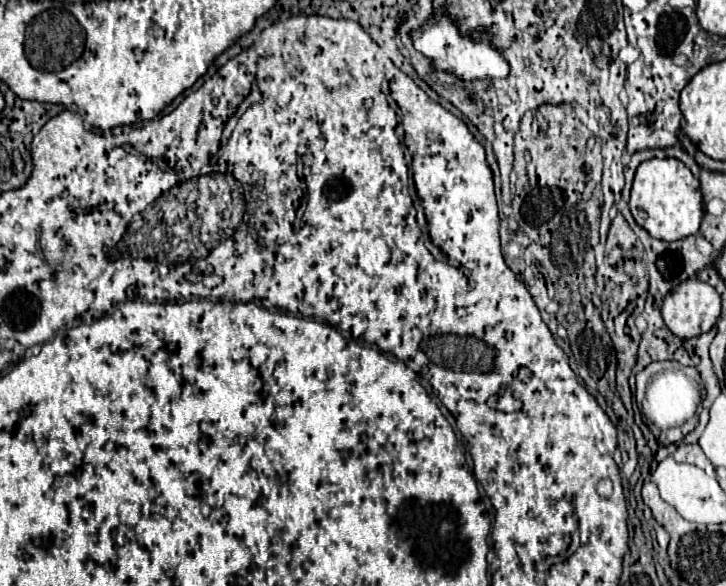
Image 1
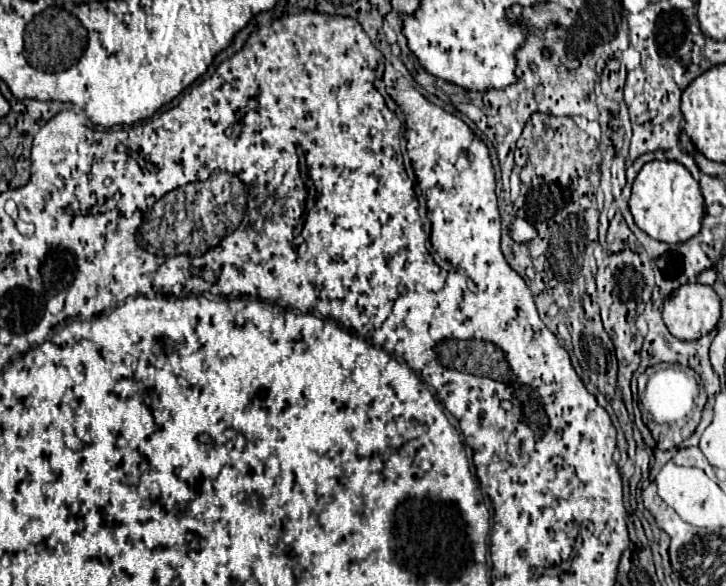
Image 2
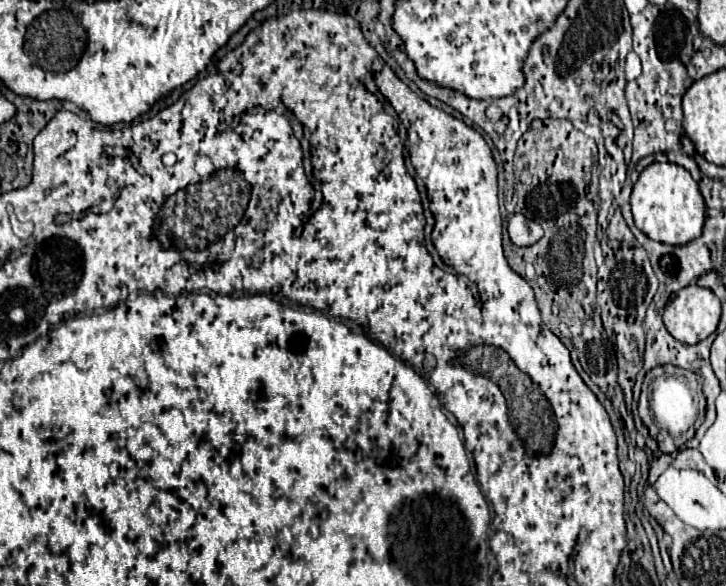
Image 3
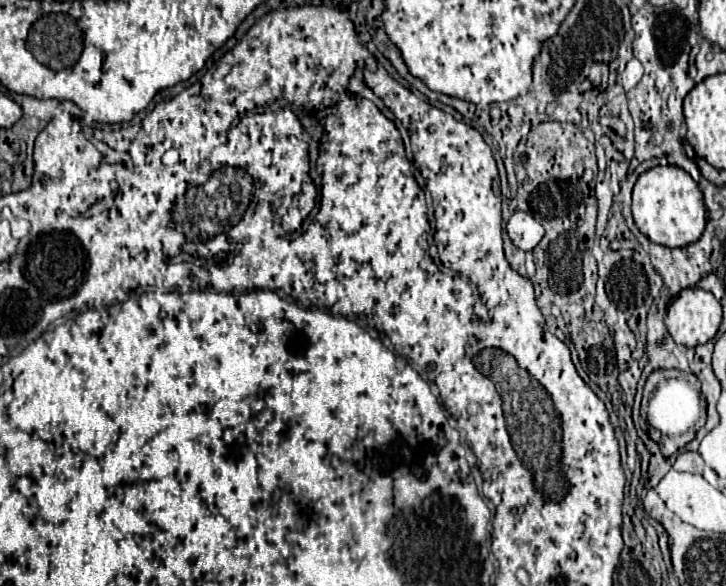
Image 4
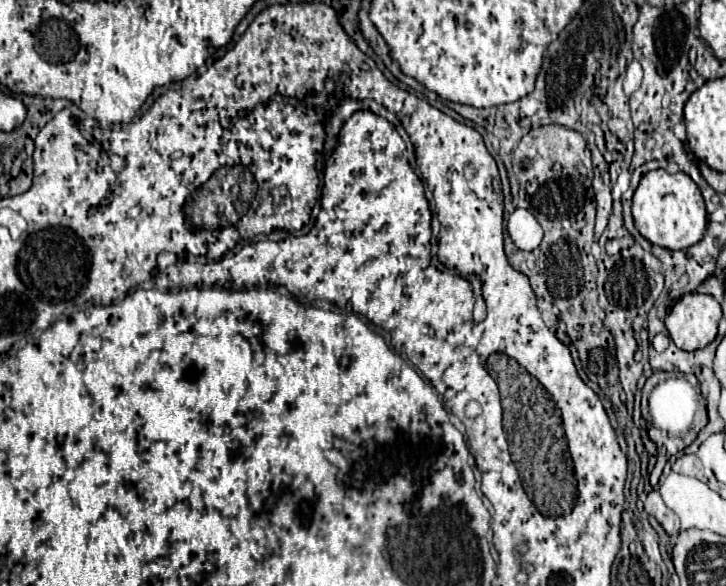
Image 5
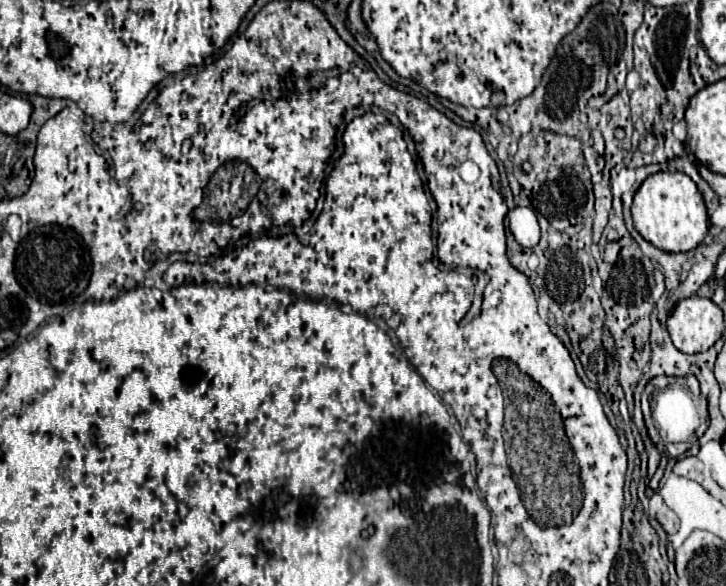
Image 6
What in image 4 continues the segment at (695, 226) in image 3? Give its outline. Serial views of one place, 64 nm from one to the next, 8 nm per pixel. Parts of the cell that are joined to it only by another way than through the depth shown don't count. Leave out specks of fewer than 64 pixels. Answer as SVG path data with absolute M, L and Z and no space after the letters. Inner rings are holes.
M654 166L640 174L632 190L632 214L638 230L652 242L680 248L696 242L706 226L706 206L698 184L678 166Z

